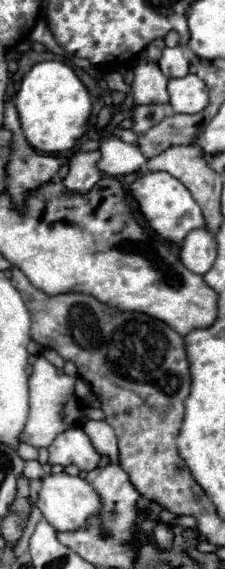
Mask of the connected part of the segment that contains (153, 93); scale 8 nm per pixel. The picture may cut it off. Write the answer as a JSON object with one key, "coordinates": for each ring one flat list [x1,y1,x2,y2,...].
{"coordinates":[[146,56,134,64,134,84,132,96,134,104,168,104,168,78,160,72,158,66,148,66]]}

